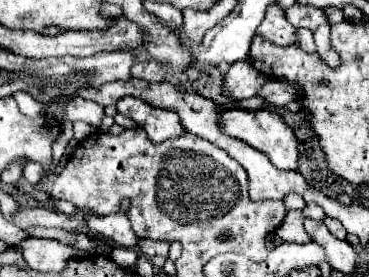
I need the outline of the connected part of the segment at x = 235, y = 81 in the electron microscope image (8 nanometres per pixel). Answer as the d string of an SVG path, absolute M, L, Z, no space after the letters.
M242 60L242 62L234 62L228 72L226 72L226 90L228 94L240 102L240 100L246 100L246 98L252 98L258 94L258 90L268 82L270 78L258 70L254 70L250 66L248 60Z

